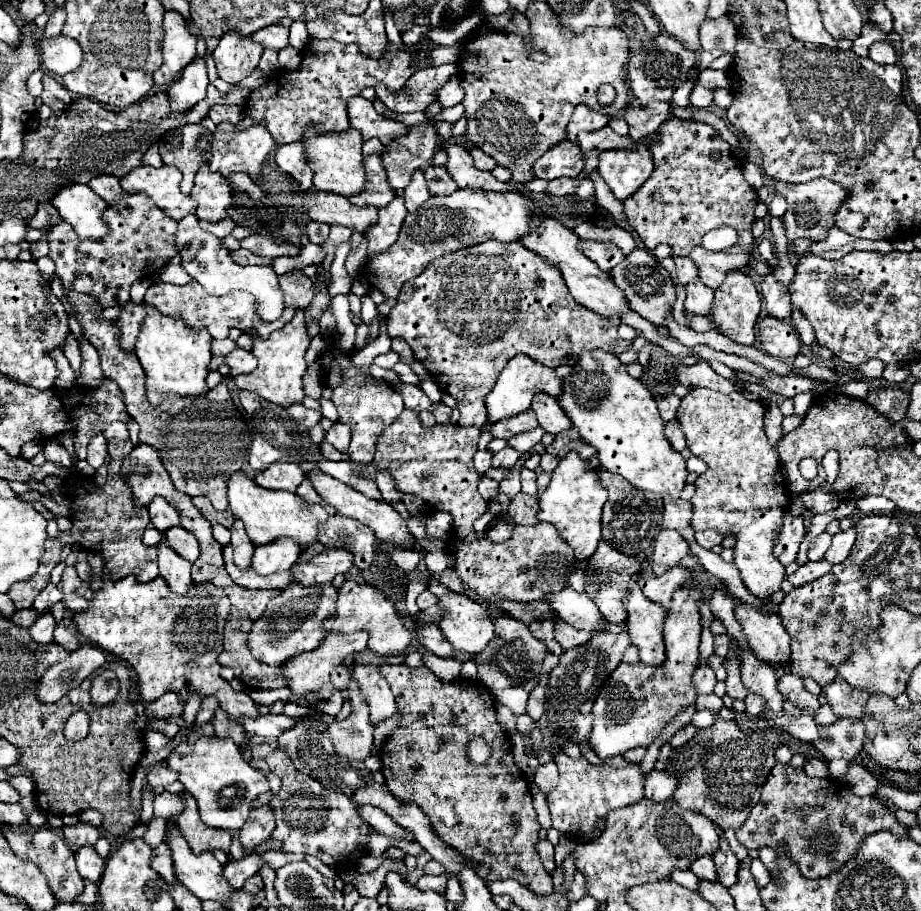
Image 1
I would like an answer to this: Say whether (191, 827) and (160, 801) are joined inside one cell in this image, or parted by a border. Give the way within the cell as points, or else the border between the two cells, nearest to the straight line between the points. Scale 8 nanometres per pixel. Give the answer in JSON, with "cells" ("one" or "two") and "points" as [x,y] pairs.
{"cells":"two","points":[[165,823],[167,821],[170,821],[172,818],[175,818],[178,814],[182,813],[182,810],[185,808],[183,793]]}

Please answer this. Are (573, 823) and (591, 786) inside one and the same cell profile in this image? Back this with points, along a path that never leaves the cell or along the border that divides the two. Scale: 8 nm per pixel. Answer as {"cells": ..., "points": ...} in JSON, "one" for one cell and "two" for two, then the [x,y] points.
{"cells":"one","points":[[576,805]]}

